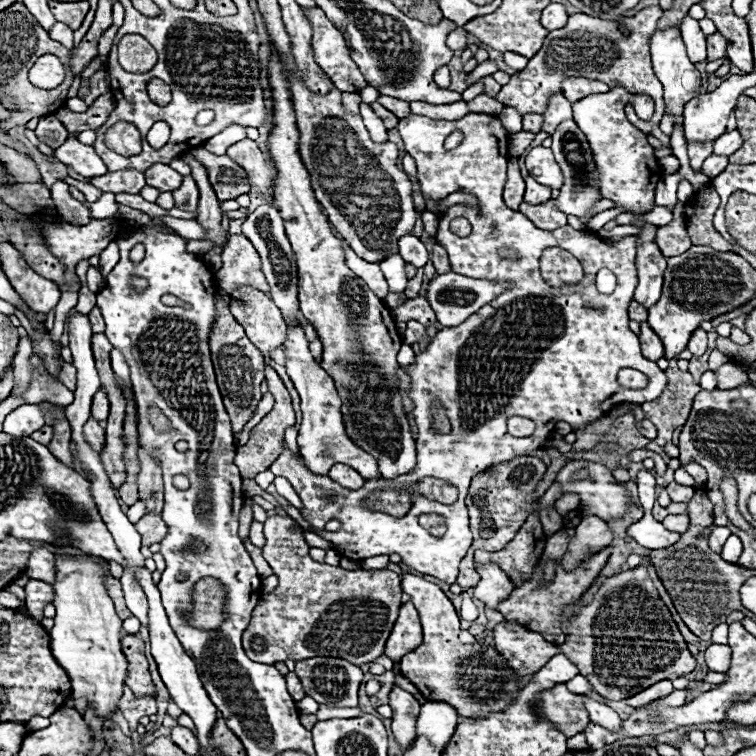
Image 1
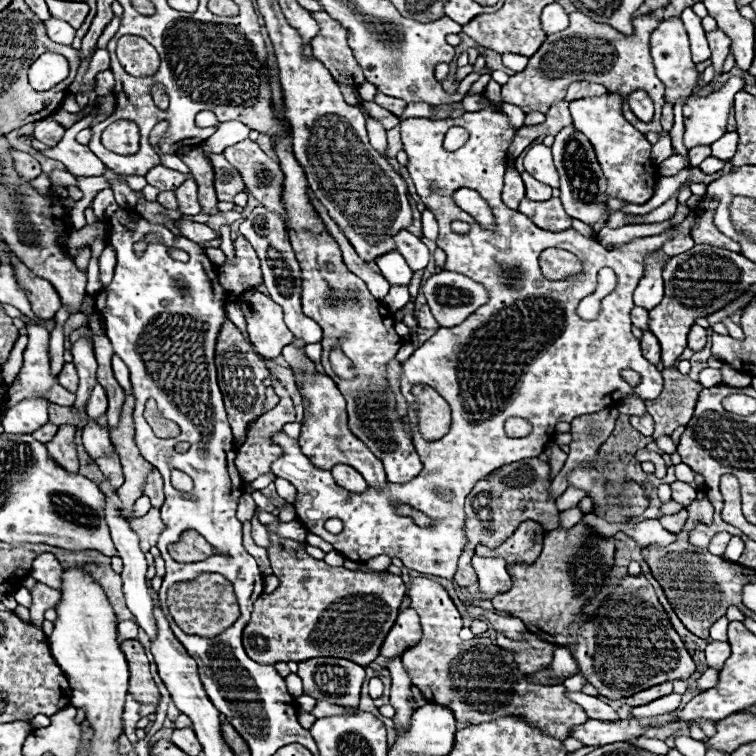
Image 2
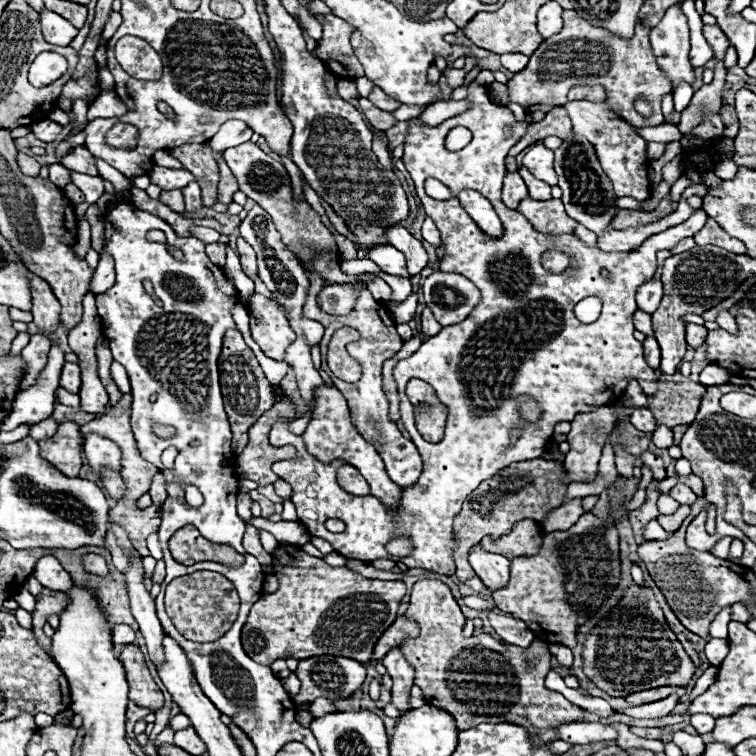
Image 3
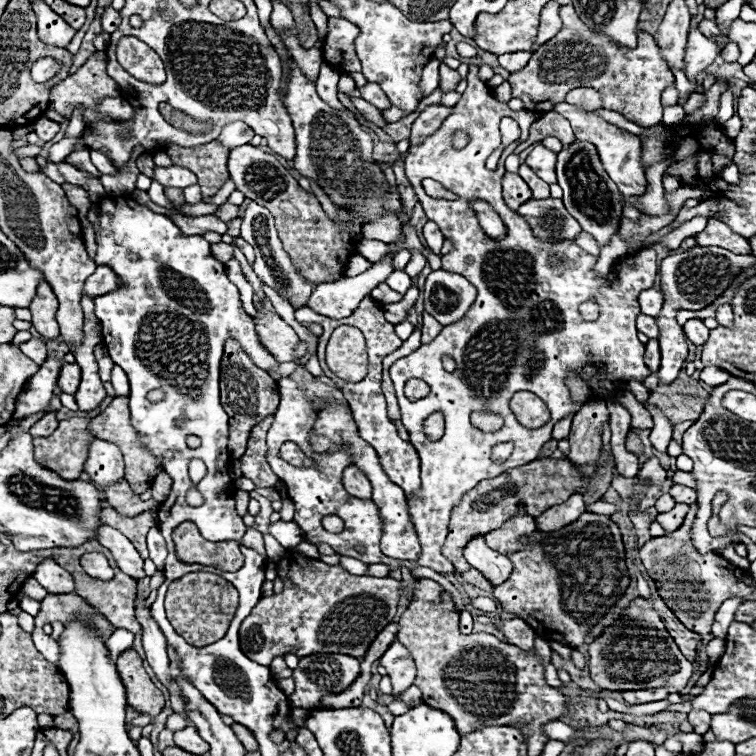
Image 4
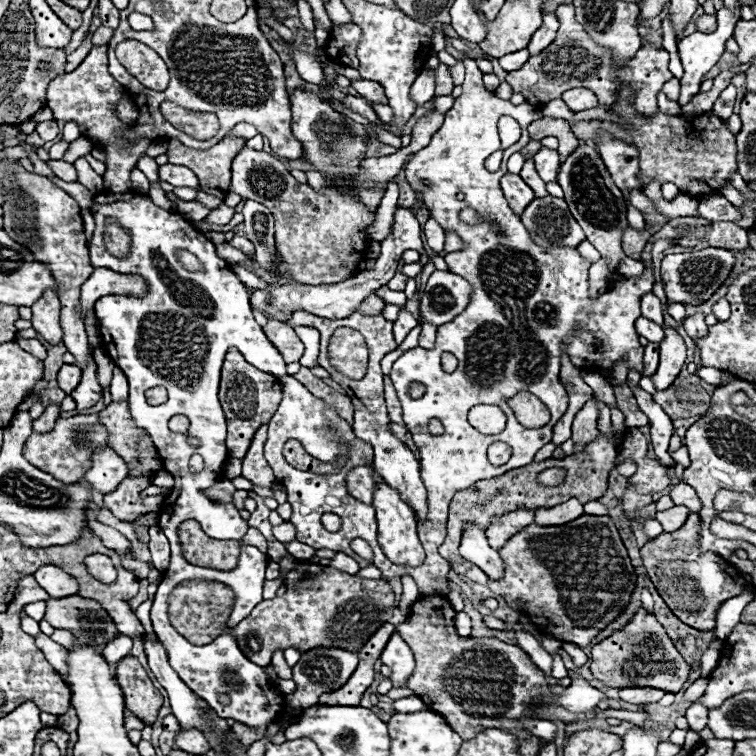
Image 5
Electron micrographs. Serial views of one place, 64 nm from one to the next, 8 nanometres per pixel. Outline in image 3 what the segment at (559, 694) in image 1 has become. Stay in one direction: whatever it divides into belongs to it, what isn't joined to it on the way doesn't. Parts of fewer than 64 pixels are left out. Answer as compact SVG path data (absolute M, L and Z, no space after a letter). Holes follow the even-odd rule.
M428 578L418 580L412 588L412 600L404 616L414 620L420 628L420 634L416 638L406 638L402 642L402 652L416 670L414 684L422 688L428 704L436 708L444 708L446 712L450 712L456 718L458 730L474 728L484 722L490 722L490 724L492 722L512 722L518 726L526 726L528 732L538 730L532 734L532 742L534 742L534 736L538 736L538 743L534 744L537 746L559 739L553 729L554 726L582 720L582 708L568 702L560 692L548 690L544 686L544 676L550 670L550 650L546 642L534 640L530 648L520 648L512 644L506 646L494 640L490 634L478 634L478 636L464 638L462 636L464 614L460 612L460 606L456 598L452 596L450 588L442 584L440 580L428 580Z

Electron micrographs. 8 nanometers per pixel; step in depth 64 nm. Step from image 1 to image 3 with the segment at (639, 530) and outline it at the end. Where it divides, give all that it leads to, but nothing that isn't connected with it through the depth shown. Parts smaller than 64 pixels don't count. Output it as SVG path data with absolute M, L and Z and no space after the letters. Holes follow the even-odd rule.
M652 520L648 526L646 526L646 530L644 530L644 538L646 540L666 540L670 534L656 522L656 520Z

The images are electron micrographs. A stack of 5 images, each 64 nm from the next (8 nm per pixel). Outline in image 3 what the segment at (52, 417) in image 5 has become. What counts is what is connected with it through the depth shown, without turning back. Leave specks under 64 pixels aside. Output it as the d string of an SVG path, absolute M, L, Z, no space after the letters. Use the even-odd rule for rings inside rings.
M46 418L46 420L30 426L30 436L32 436L34 440L48 440L48 438L54 436L56 428L58 428L58 424L56 424L52 418Z

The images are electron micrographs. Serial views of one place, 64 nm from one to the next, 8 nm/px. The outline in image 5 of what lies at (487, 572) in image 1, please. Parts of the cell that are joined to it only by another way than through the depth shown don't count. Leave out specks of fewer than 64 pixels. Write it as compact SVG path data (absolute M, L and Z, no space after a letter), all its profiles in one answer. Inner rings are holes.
M464 522L462 526L462 538L460 538L460 554L480 566L490 578L500 578L504 572L504 562L498 554L498 550L490 548L484 530L476 524Z

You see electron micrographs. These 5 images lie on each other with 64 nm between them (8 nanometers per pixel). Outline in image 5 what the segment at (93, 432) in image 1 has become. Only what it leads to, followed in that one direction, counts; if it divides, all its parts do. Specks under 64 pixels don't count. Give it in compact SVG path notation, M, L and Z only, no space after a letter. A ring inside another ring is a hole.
M102 448L92 456L92 468L86 472L86 482L100 494L110 494L128 472L126 462L112 448Z

